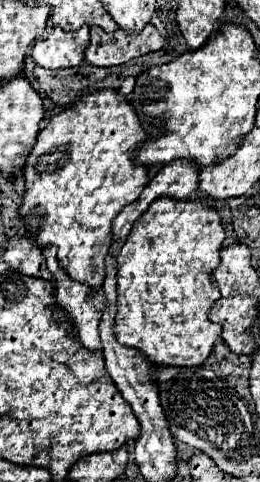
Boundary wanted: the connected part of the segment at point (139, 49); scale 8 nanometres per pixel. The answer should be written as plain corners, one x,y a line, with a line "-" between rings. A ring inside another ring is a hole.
151,23
137,35
125,35
121,29
105,33
101,27
91,27
90,42
85,49
85,59
97,67
121,65
133,57
159,51
165,45
163,35

